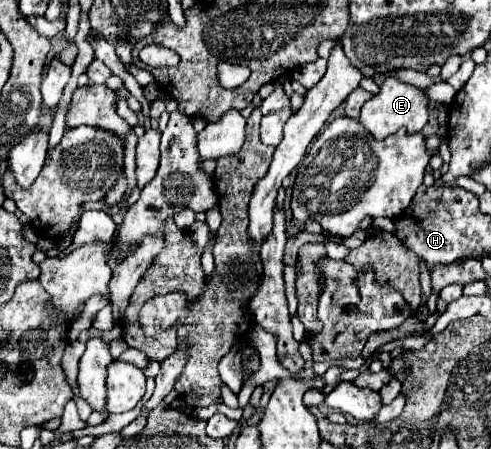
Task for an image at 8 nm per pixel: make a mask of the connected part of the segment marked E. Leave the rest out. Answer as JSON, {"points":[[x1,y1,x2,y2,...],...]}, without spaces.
{"points":[[388,77,380,85,380,91,372,99,368,99,364,103,362,115,360,115,360,123,376,139,386,139,388,135,396,133,402,127,414,133,414,131,420,131,428,123,428,107,430,107,430,99,428,99,424,89,418,89,418,87,410,85,410,83,404,83,398,77]]}

